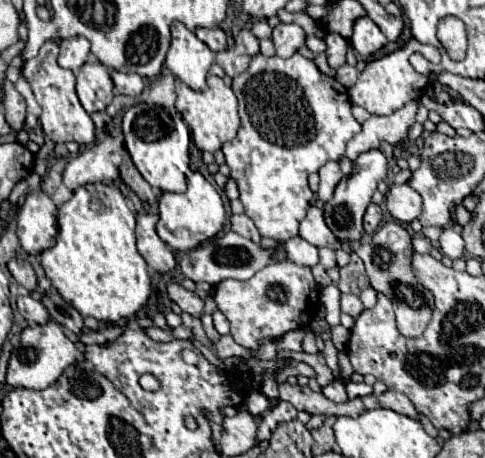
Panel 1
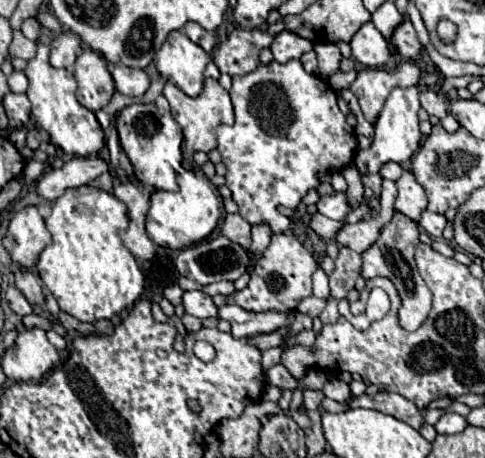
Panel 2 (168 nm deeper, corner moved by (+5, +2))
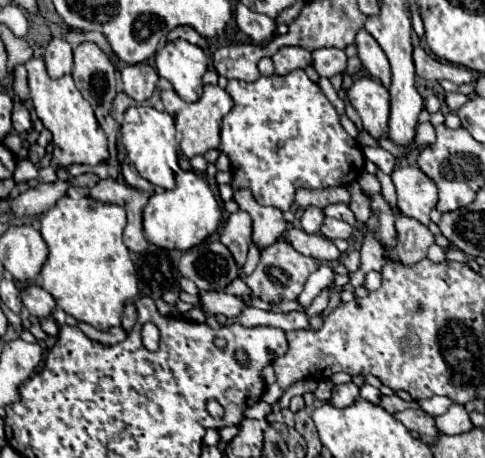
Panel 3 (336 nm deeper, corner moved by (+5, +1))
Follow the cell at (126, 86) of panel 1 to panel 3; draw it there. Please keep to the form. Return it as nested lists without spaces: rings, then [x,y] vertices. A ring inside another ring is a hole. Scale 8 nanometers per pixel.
[[[146,63],[124,65],[122,71],[120,71],[120,77],[122,77],[124,93],[138,103],[146,101],[154,93],[154,87],[156,87],[156,81],[158,81],[156,69],[146,65]]]

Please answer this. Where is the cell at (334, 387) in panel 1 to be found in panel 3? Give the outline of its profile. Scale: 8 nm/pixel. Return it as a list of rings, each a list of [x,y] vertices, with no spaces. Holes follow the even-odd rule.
[[[352,381],[344,383],[344,385],[334,385],[330,403],[334,407],[348,407],[348,405],[352,405],[358,399],[358,393],[360,393],[360,389]]]

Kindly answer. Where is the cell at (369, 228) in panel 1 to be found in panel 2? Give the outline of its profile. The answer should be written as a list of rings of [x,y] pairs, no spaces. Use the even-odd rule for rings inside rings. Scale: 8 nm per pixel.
[[[376,216],[376,218],[370,218],[368,224],[358,224],[358,222],[344,224],[340,234],[336,236],[336,242],[362,254],[378,240],[378,234],[380,234],[384,222],[386,222],[386,216]]]

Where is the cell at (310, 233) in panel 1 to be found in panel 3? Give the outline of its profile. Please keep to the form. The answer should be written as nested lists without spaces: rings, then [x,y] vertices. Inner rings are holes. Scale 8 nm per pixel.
[[[326,217],[324,219],[324,223],[322,223],[322,235],[326,237],[326,239],[348,239],[348,237],[352,237],[352,229],[354,227],[350,227],[346,221],[340,221],[340,219],[334,219],[334,217]]]

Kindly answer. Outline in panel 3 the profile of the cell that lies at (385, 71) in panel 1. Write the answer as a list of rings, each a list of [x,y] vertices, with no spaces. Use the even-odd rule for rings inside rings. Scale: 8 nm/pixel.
[[[360,77],[350,87],[348,99],[358,111],[364,129],[376,139],[384,137],[390,115],[388,89],[374,77]]]

